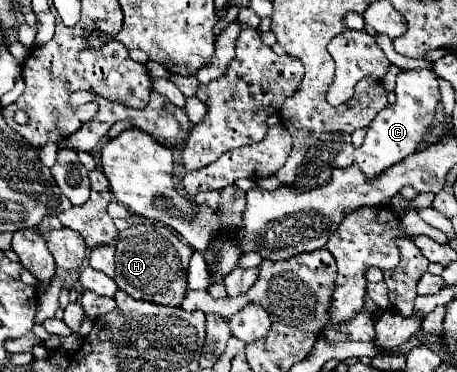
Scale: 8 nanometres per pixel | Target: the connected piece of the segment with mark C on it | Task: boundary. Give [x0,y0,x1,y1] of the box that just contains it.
[354,68,440,178]

